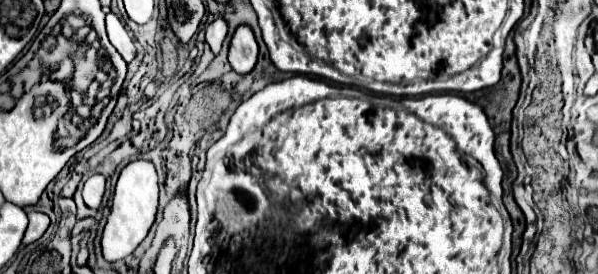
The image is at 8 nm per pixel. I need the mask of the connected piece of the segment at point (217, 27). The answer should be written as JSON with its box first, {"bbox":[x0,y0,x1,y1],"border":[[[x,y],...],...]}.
{"bbox":[205,17,227,53],"border":[[[221,17],[215,19],[213,23],[209,23],[209,27],[205,31],[205,41],[209,43],[209,47],[211,47],[213,53],[219,53],[221,51],[221,45],[223,45],[225,35],[227,35],[227,23]]]}

